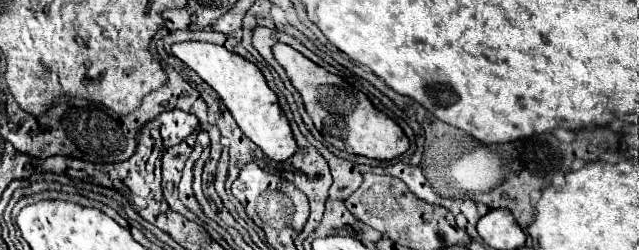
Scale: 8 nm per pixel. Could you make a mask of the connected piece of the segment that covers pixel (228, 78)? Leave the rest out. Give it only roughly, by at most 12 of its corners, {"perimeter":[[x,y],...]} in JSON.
{"perimeter":[[220,45],[172,53],[272,161],[298,145],[254,63]]}

